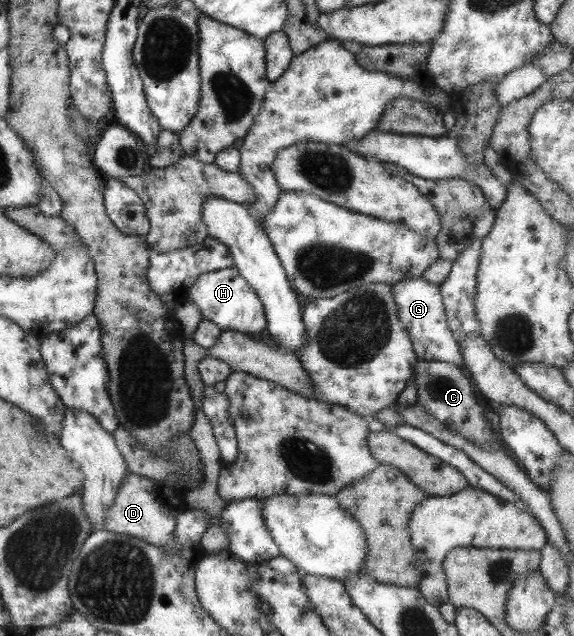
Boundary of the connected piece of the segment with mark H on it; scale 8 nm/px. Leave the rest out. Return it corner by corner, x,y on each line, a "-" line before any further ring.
233,267
200,274
188,288
185,299
196,305
197,310
200,310
202,319
209,320
209,322
215,324
221,331
233,330
247,336
263,336
264,334
266,319
261,301
251,286
245,282
244,278
241,278
237,269

